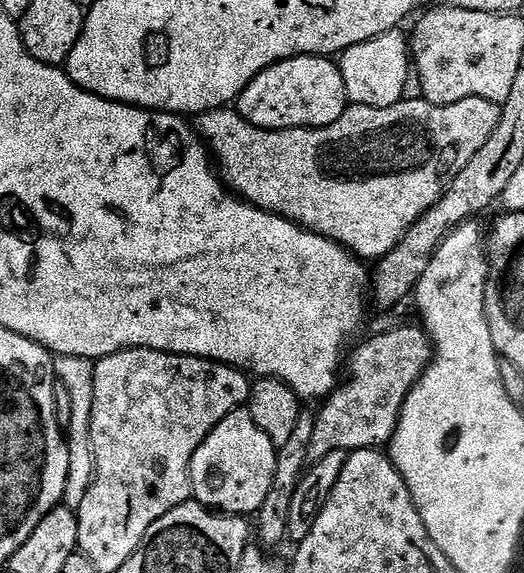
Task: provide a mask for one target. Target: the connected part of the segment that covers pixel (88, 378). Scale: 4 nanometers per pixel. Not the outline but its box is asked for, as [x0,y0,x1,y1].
[52,356,96,509]

